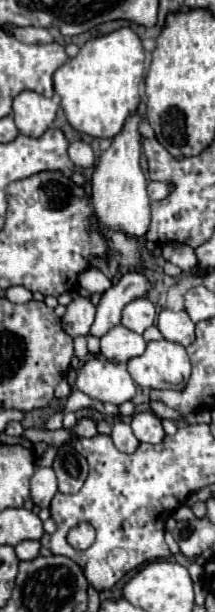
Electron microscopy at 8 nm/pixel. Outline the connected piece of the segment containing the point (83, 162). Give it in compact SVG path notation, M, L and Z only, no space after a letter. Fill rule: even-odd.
M75 141L69 145L69 157L79 169L91 169L95 165L93 149L83 141Z

